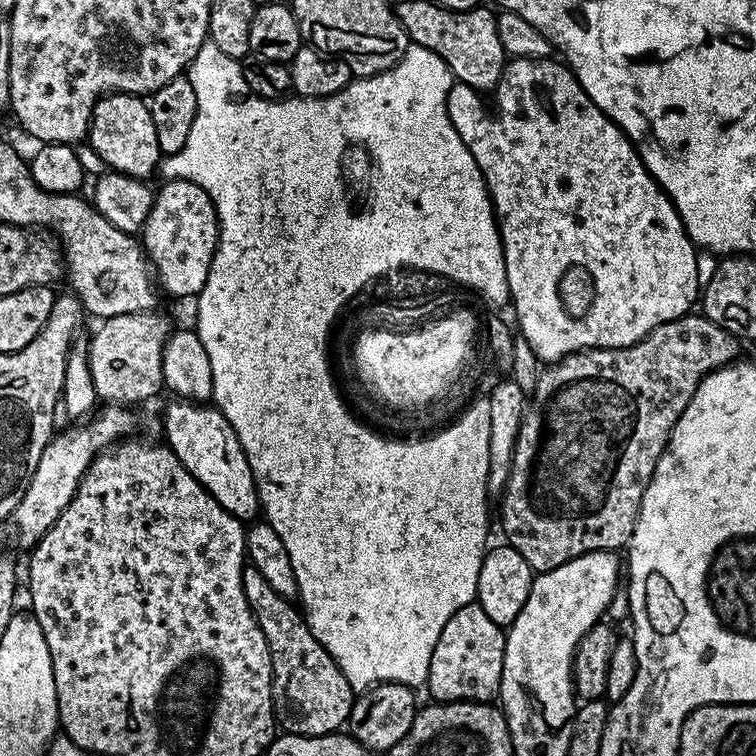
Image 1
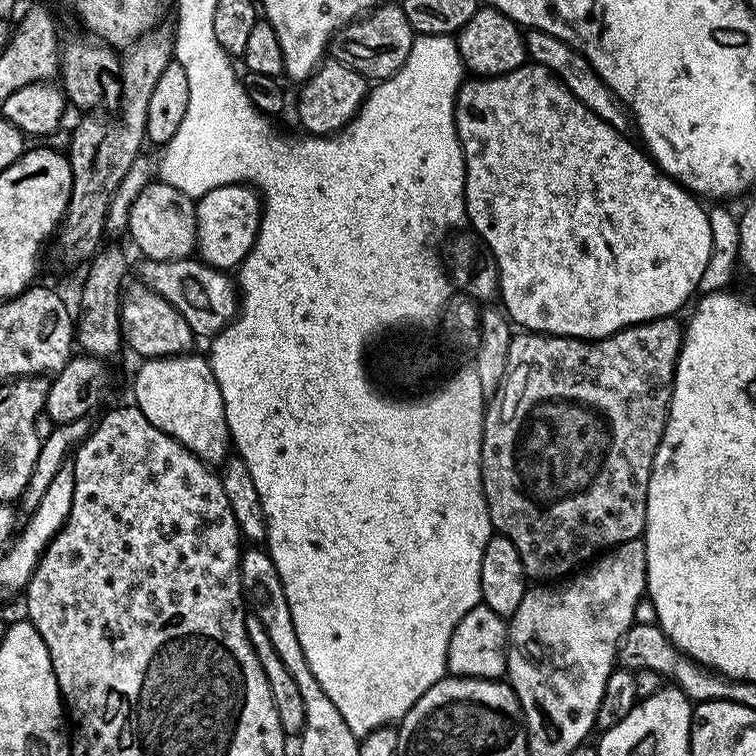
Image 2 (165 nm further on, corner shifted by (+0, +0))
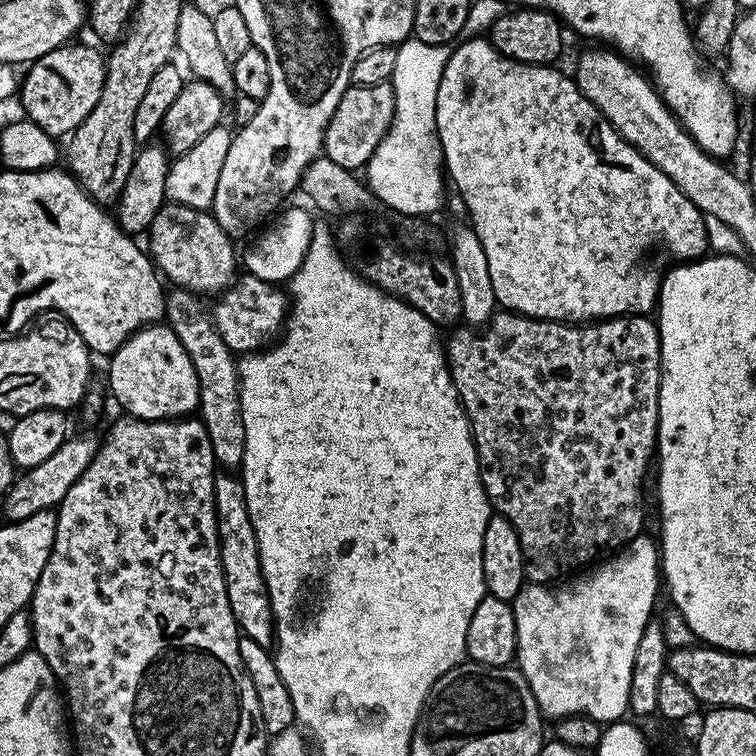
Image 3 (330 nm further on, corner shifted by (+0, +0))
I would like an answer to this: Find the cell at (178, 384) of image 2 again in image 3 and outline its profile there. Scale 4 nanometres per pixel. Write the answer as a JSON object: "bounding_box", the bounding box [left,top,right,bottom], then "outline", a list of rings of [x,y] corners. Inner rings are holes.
{"bounding_box":[107,322,200,420],"outline":[[[157,322],[134,333],[117,352],[112,353],[107,364],[107,391],[110,396],[112,391],[113,398],[124,407],[127,415],[137,416],[139,420],[175,420],[191,417],[200,407],[198,374],[194,374],[194,362],[190,362],[190,354],[182,350],[178,334],[174,334],[174,330],[163,323]]]}

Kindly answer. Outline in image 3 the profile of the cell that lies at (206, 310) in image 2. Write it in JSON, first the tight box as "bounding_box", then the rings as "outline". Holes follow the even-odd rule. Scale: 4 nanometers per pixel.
{"bounding_box":[210,274,290,354],"outline":[[[240,274],[213,299],[216,301],[210,304],[212,321],[231,352],[251,354],[271,345],[281,335],[290,311],[289,297],[282,289],[257,276]]]}

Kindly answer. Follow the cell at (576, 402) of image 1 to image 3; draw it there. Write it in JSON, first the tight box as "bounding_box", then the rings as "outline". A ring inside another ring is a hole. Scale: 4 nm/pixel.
{"bounding_box":[447,310,661,584],"outline":[[[500,310],[479,330],[472,326],[460,326],[453,331],[457,332],[449,340],[447,337],[448,368],[452,371],[456,393],[460,396],[464,413],[468,416],[468,425],[472,428],[472,441],[476,447],[480,467],[480,481],[488,495],[488,503],[514,526],[518,542],[522,542],[524,575],[533,584],[552,584],[559,581],[573,570],[591,565],[597,558],[623,548],[645,531],[644,474],[647,470],[649,473],[648,462],[651,459],[653,461],[656,451],[656,431],[660,421],[661,374],[660,330],[655,319],[648,319],[652,318],[644,314],[632,314],[627,319],[624,316],[613,316],[595,322],[561,322],[536,320],[533,316],[521,316]]]}

